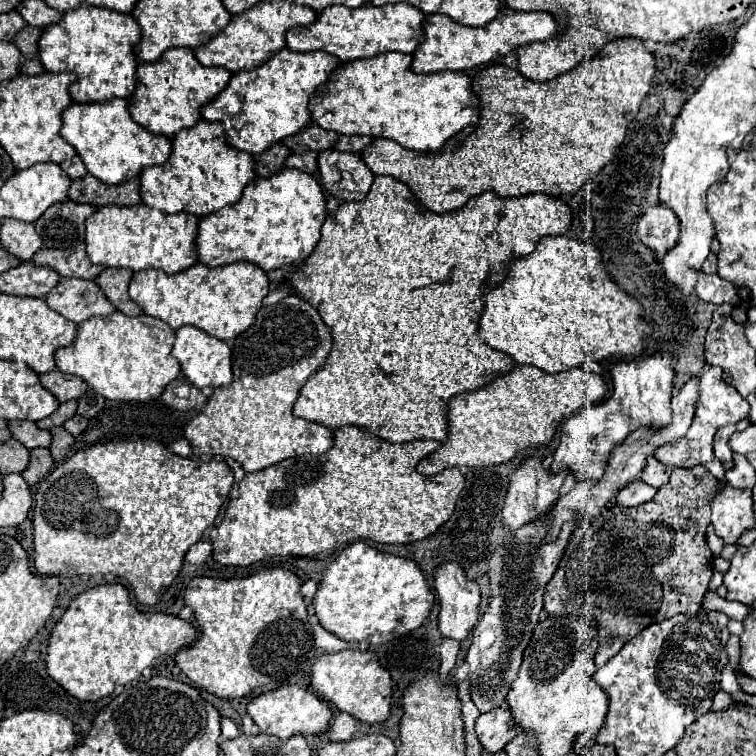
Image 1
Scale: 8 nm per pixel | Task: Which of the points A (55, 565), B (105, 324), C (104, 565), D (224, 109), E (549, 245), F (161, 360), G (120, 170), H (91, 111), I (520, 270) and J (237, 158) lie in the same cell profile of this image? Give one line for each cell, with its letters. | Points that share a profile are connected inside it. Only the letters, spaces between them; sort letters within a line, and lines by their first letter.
A C
B F
D
E I
G H
J

